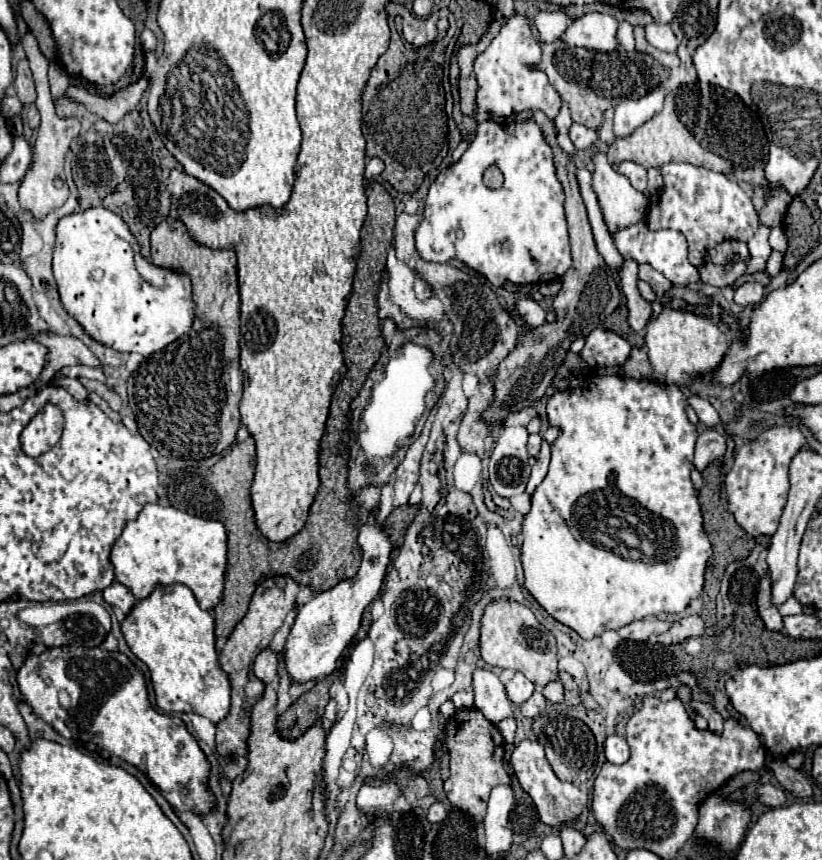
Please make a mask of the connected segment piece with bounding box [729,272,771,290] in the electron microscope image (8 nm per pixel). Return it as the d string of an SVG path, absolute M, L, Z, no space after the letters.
M755 272L755 274L745 274L745 276L741 276L735 284L731 284L729 288L737 288L741 282L747 282L747 280L755 280L755 282L759 282L759 284L763 284L763 286L767 286L769 282L771 282L771 276L767 274L767 272Z

